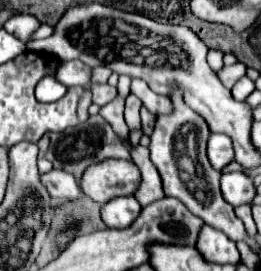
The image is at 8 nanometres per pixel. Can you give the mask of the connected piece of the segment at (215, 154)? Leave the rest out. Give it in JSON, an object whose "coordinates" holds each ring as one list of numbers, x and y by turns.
{"coordinates":[[210,134,208,140,208,158,216,170,224,170,234,160,232,140,224,134]]}

